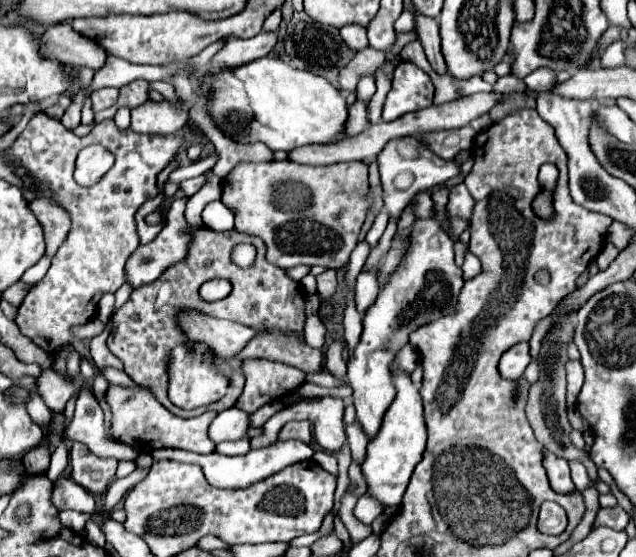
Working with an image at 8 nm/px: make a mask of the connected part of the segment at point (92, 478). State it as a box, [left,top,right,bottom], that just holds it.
[70,442,118,494]

